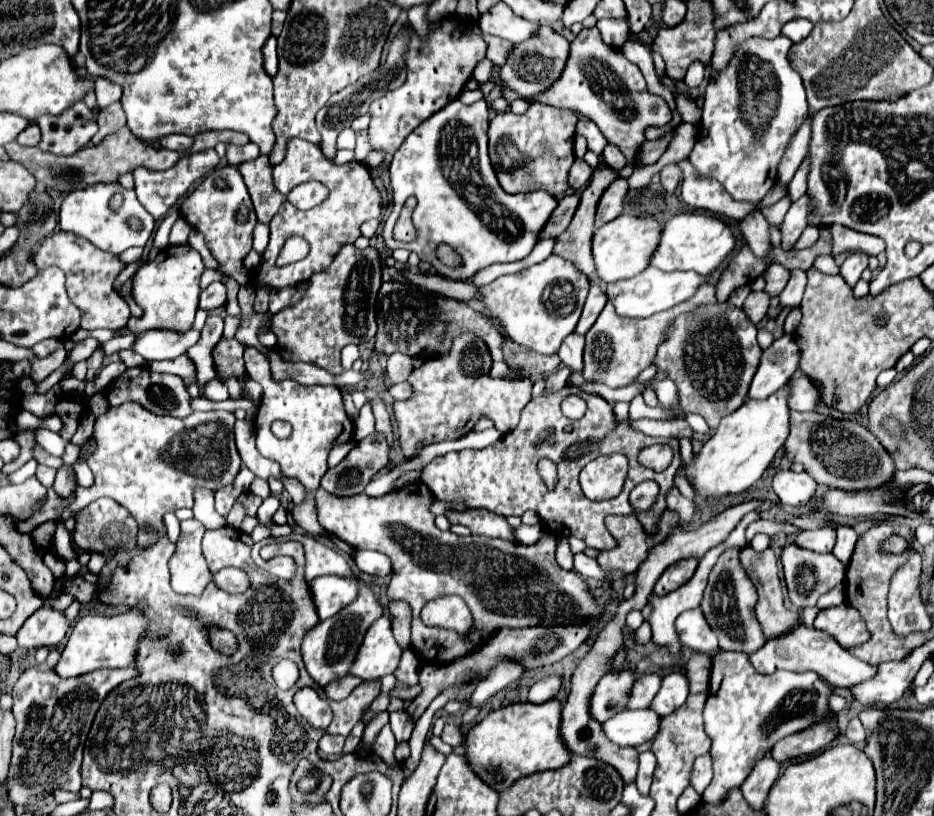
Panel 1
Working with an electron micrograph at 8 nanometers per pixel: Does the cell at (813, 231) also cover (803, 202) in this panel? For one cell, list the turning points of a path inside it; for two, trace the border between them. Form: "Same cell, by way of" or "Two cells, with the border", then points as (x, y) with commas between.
Two cells, with the border (793, 249), (795, 243), (797, 242), (797, 240), (799, 240), (801, 234), (808, 225)

